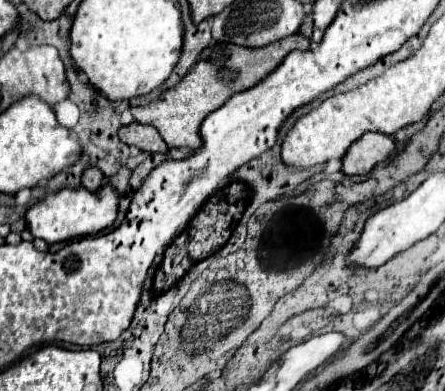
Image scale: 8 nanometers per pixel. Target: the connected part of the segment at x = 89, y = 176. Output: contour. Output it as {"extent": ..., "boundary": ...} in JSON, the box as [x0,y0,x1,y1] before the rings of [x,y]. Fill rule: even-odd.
{"extent":[82,167,104,191],"boundary":[[[88,167],[82,173],[82,187],[86,187],[88,191],[96,191],[102,185],[102,179],[104,179],[104,175],[98,167]]]}

